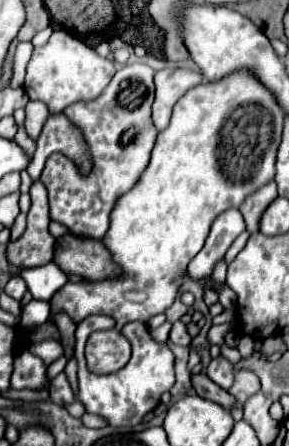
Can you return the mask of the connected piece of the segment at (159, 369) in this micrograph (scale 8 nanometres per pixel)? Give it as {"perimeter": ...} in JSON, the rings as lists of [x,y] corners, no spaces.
{"perimeter":[[[89,316],[87,320],[77,324],[77,332],[75,332],[75,336],[77,336],[75,358],[77,358],[77,366],[79,366],[79,396],[77,396],[77,400],[85,406],[87,412],[107,418],[111,426],[135,426],[141,422],[141,418],[147,412],[151,412],[159,404],[161,394],[169,392],[173,388],[175,358],[165,342],[157,342],[151,338],[147,324],[129,322],[121,328],[125,338],[133,346],[133,354],[131,354],[131,360],[127,362],[127,366],[121,368],[119,372],[113,372],[107,376],[93,374],[87,370],[87,364],[85,364],[85,356],[83,356],[85,342],[93,332],[111,330],[111,328],[115,328],[115,320],[109,316]]]}

